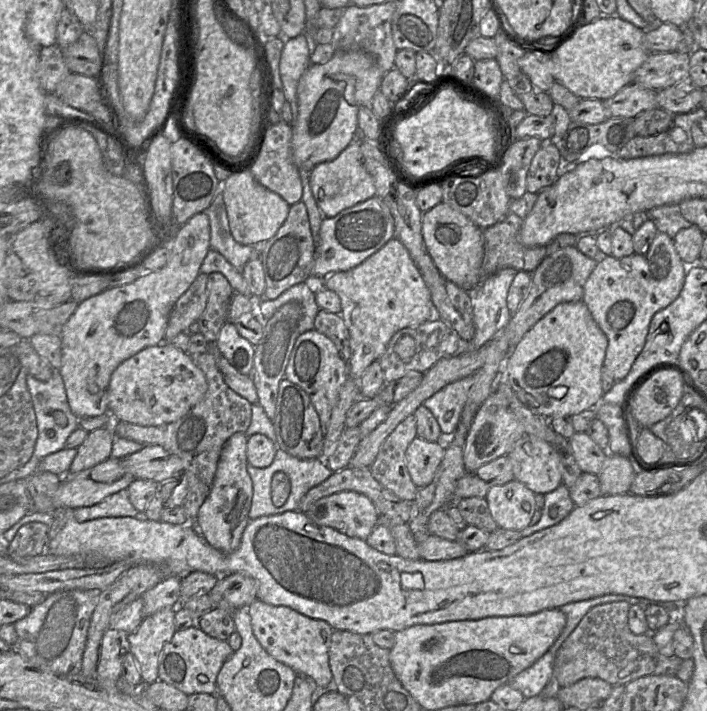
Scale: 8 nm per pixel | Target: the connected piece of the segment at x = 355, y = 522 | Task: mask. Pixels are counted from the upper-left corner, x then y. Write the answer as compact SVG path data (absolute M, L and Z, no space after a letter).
M342 491L315 501L305 512L319 526L366 540L380 521L373 502L361 493Z

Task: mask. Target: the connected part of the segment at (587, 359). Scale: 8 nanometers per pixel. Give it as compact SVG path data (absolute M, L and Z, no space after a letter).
M582 301L563 302L541 318L513 348L504 363L504 378L518 399L533 413L548 420L573 416L595 408L605 394L602 389L602 368L608 338Z

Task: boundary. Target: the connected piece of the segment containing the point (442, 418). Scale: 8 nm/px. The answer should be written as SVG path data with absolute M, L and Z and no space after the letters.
M473 376L452 382L426 399L422 405L428 408L439 423L443 435L452 435L473 384Z

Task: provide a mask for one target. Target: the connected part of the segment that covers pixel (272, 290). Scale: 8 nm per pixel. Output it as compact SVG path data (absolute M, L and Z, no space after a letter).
M302 201L290 206L286 220L271 239L265 243L250 245L259 251L264 270L266 287L261 297L274 300L292 286L305 282L312 276L315 244L311 235L307 209Z

